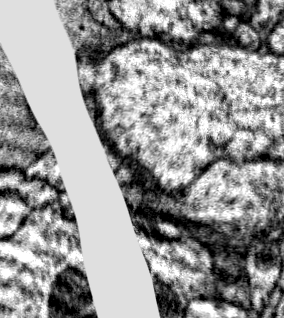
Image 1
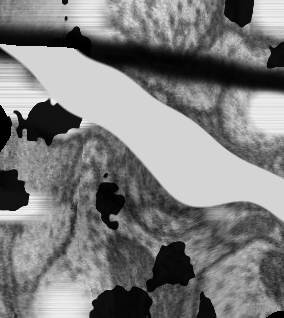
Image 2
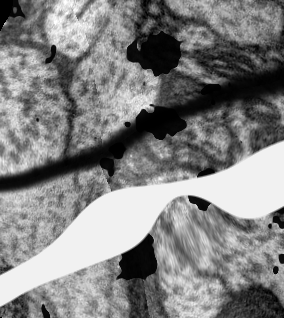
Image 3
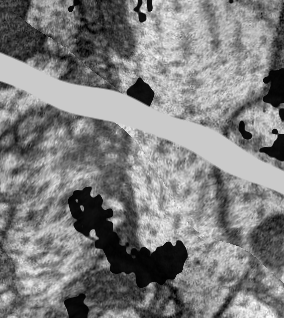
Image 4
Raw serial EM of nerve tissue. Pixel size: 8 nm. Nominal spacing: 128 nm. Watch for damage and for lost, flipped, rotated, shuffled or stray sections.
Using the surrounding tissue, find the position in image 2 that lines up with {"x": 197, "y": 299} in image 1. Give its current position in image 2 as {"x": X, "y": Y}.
{"x": 225, "y": 251}

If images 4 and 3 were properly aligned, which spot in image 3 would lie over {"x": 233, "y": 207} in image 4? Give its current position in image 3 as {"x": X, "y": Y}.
{"x": 59, "y": 121}

